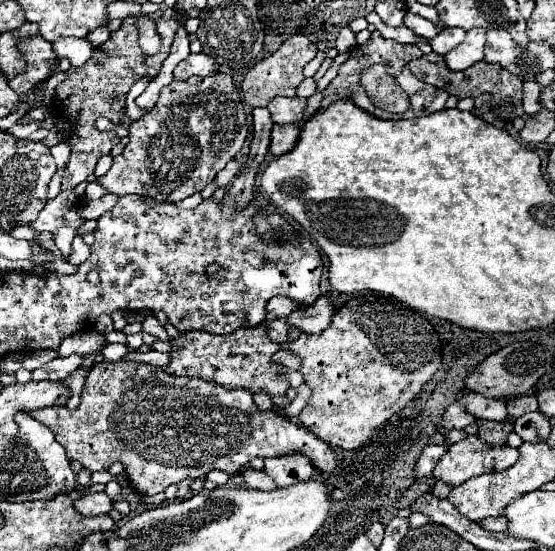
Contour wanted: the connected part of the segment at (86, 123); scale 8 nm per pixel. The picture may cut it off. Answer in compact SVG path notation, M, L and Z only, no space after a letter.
M125 18L123 26L117 32L111 32L109 40L105 44L101 44L99 48L93 48L93 58L89 58L89 62L85 62L85 66L81 66L81 70L73 70L73 68L67 70L67 80L63 80L55 88L55 102L49 106L57 118L67 120L71 126L75 126L75 130L69 132L71 156L69 156L69 162L61 176L61 190L71 190L73 186L87 180L87 176L93 174L99 158L109 154L111 148L115 144L119 144L121 138L113 130L99 132L95 128L95 118L105 116L115 126L121 122L121 112L127 106L125 104L127 92L131 90L131 86L137 80L145 78L145 76L155 78L159 74L159 68L161 68L165 56L169 54L169 46L173 42L177 28L179 28L179 22L173 18L155 20L155 30L161 36L161 48L157 54L147 56L139 46L139 30L135 26L135 18Z

